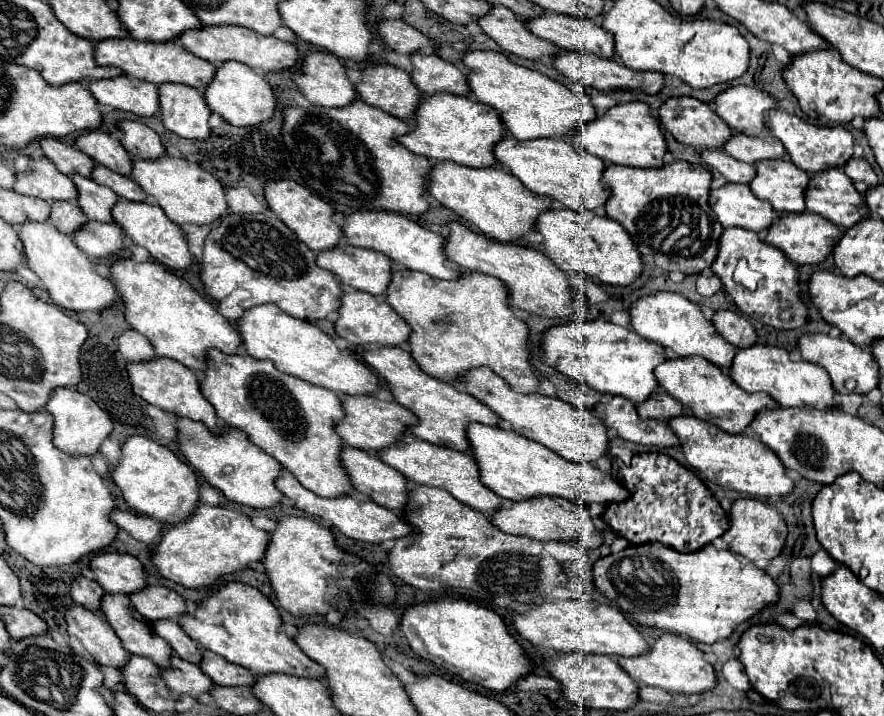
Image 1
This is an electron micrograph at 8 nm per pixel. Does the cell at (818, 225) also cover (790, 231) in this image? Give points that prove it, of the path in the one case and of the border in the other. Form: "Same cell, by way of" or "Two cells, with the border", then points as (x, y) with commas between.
Same cell, by way of (804, 223)

